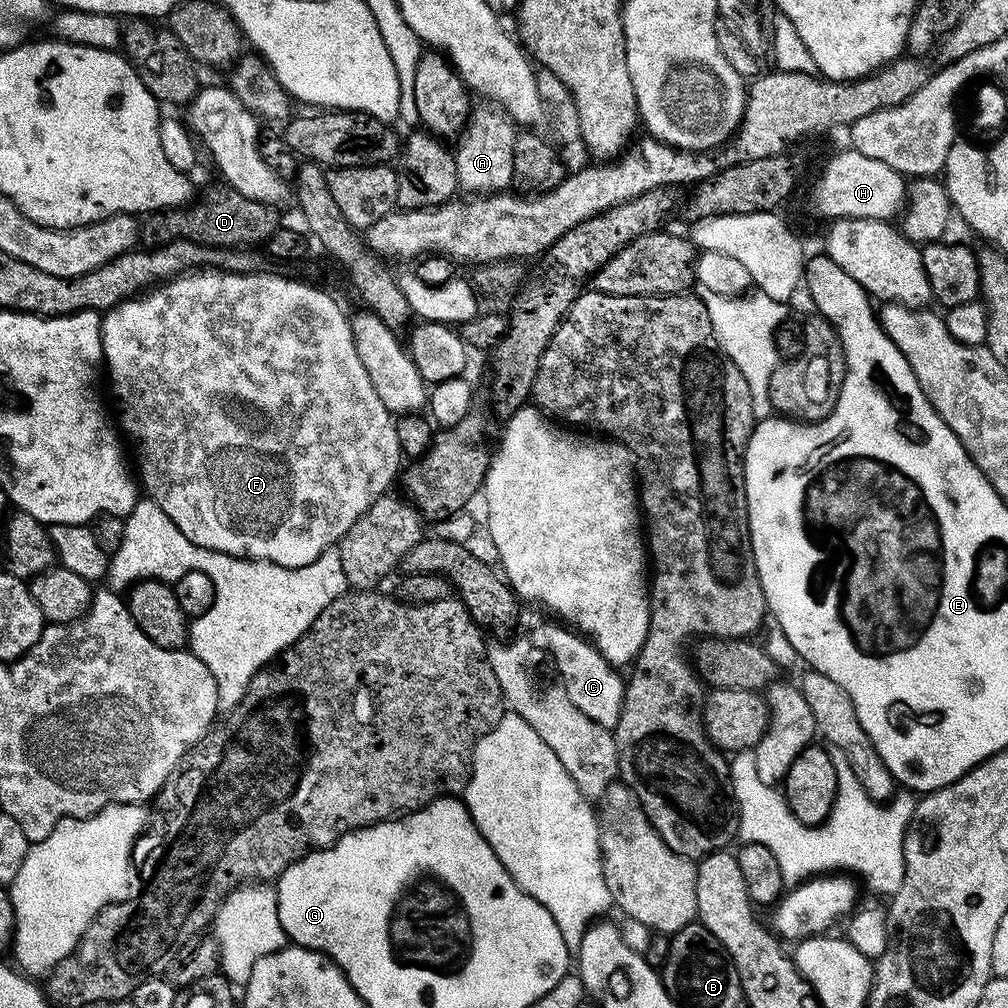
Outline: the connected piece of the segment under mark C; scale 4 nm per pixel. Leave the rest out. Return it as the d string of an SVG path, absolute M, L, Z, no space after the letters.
M560 622L555 623L538 625L532 632L533 642L538 647L545 648L556 659L556 668L560 671L559 679L566 688L570 702L602 727L615 729L626 691L625 677L616 673L619 671L604 659L591 642L577 635L571 627Z

